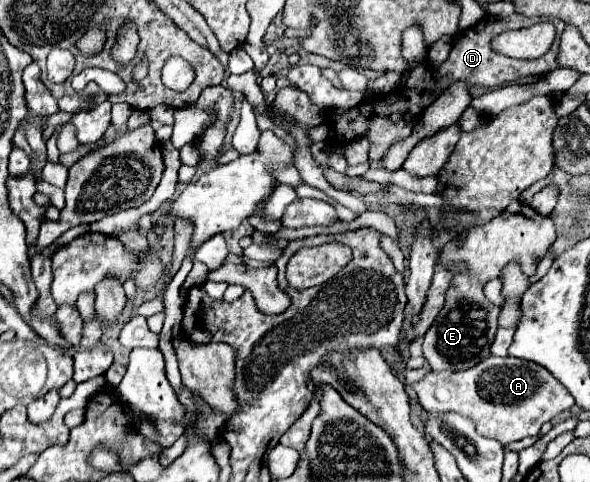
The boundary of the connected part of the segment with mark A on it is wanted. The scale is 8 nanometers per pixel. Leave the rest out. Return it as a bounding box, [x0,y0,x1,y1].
[412,356,574,444]

